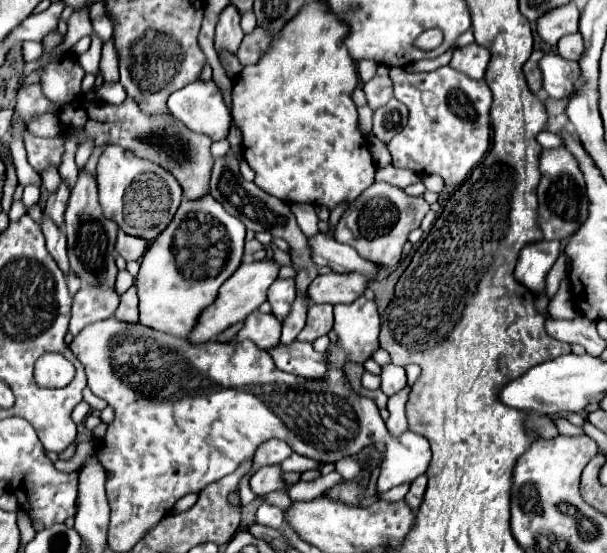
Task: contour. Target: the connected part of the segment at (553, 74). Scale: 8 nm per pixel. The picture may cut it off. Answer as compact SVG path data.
M549 52L539 62L543 72L543 90L553 98L569 98L581 78L581 68L577 62L569 62L559 54Z

